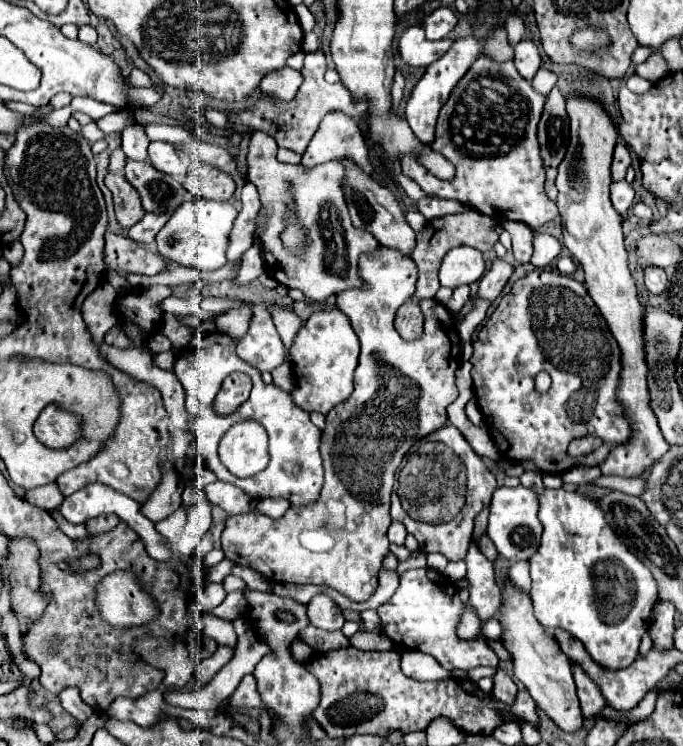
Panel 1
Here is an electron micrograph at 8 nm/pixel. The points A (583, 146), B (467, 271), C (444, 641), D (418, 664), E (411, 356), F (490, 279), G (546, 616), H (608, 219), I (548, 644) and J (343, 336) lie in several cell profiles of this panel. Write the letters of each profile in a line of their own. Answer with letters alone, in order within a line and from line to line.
A H
B
C
D
E
F
G
I
J

